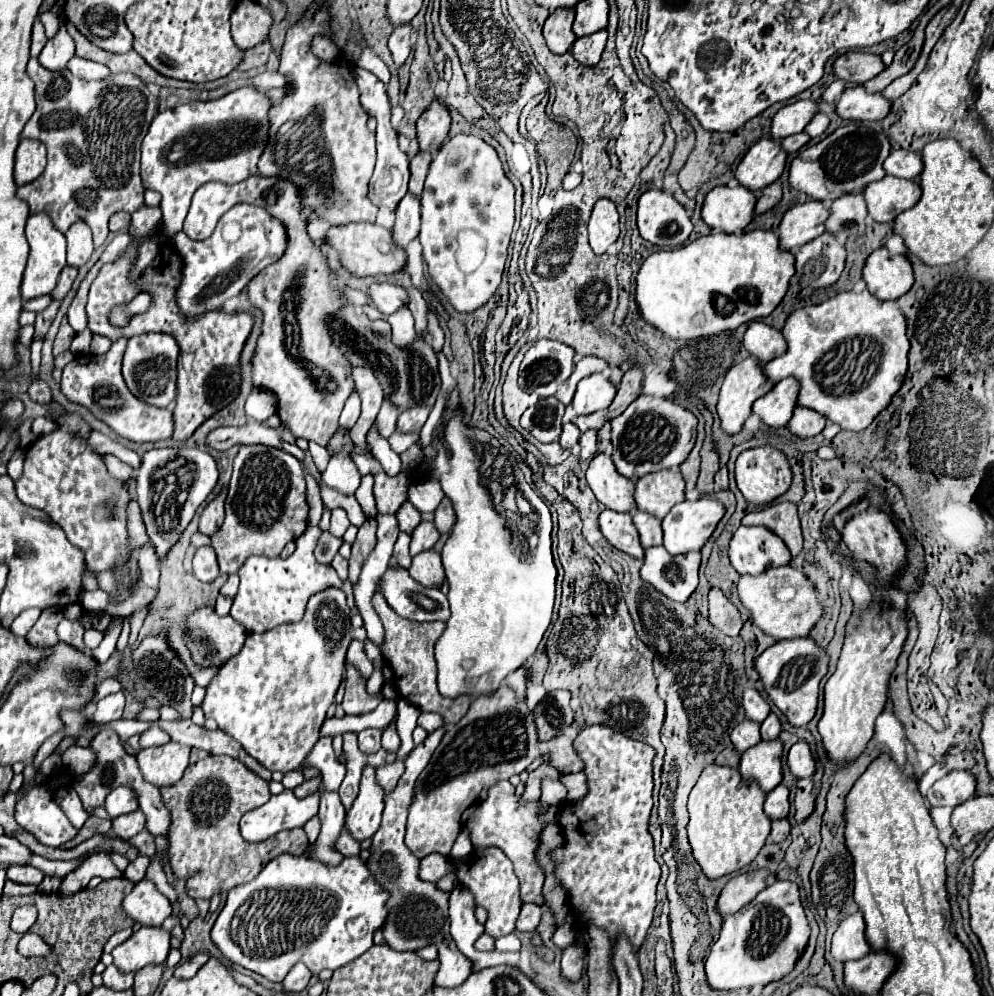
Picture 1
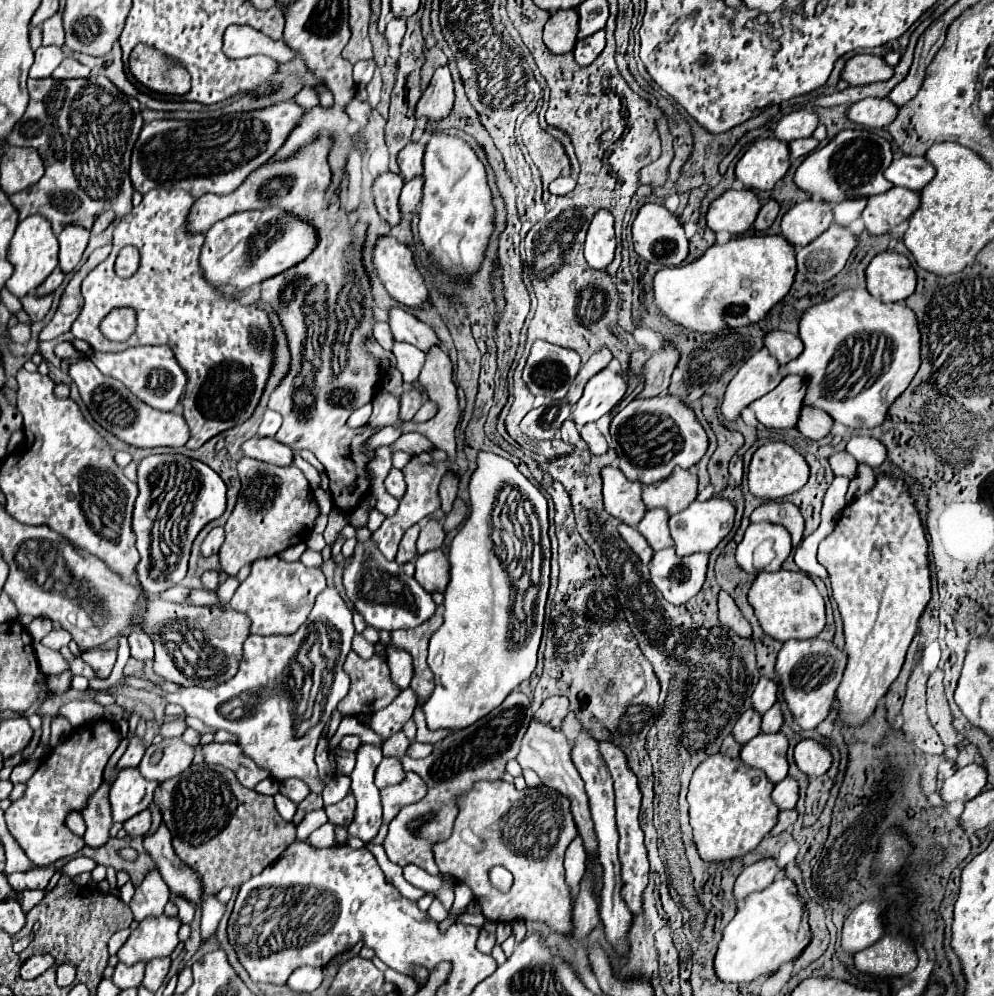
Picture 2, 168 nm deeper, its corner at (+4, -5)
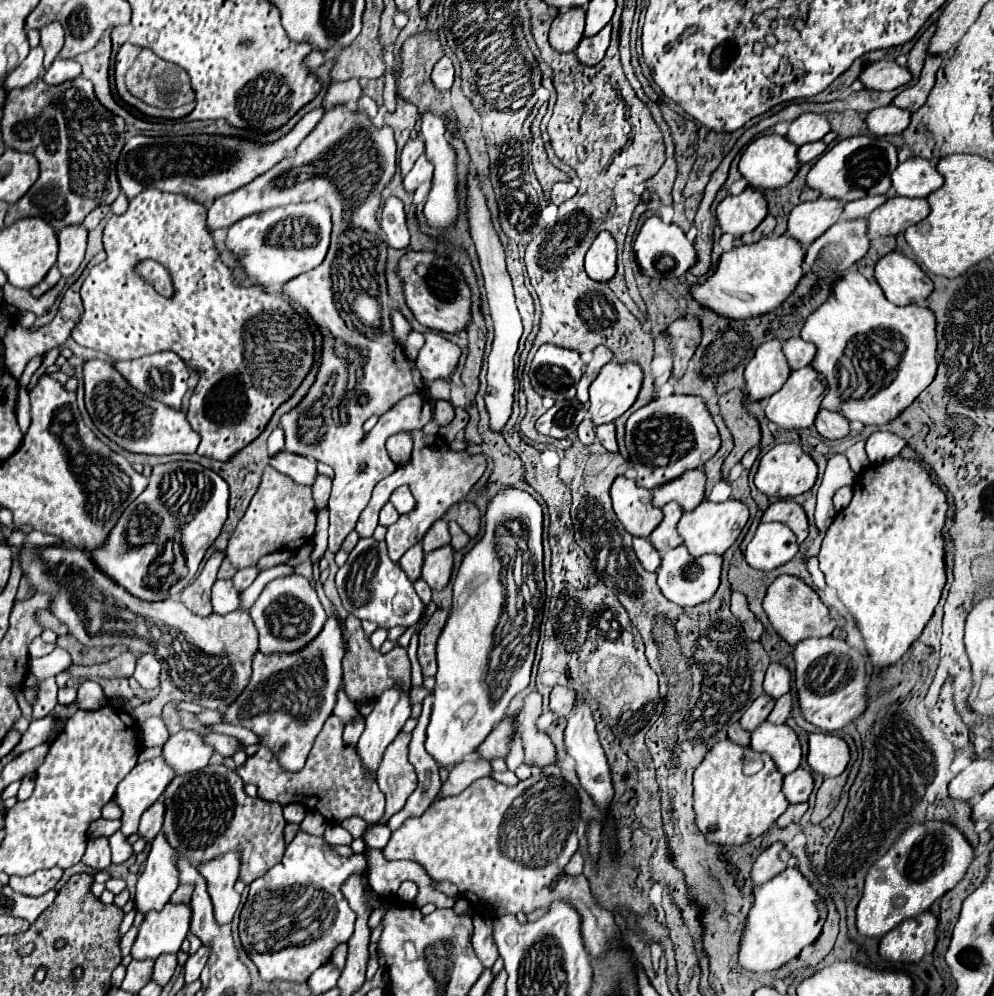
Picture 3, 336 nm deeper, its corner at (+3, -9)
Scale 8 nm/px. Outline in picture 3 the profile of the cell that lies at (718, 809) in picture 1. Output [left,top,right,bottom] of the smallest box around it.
[693,741,787,845]

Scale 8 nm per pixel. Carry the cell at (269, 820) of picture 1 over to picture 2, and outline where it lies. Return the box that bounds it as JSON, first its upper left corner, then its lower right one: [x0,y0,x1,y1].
[296,809,328,841]

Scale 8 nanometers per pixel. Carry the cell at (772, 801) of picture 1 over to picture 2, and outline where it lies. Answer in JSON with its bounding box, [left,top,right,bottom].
[772,777,798,811]

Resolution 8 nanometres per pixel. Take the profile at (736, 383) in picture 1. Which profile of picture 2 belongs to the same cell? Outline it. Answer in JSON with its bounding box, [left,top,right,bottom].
[720,347,780,421]

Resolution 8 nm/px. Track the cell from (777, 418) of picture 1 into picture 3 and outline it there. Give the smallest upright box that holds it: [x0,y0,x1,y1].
[765,367,823,429]

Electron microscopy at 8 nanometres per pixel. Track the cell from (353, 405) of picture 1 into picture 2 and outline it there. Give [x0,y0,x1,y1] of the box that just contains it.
[348,403,372,427]

